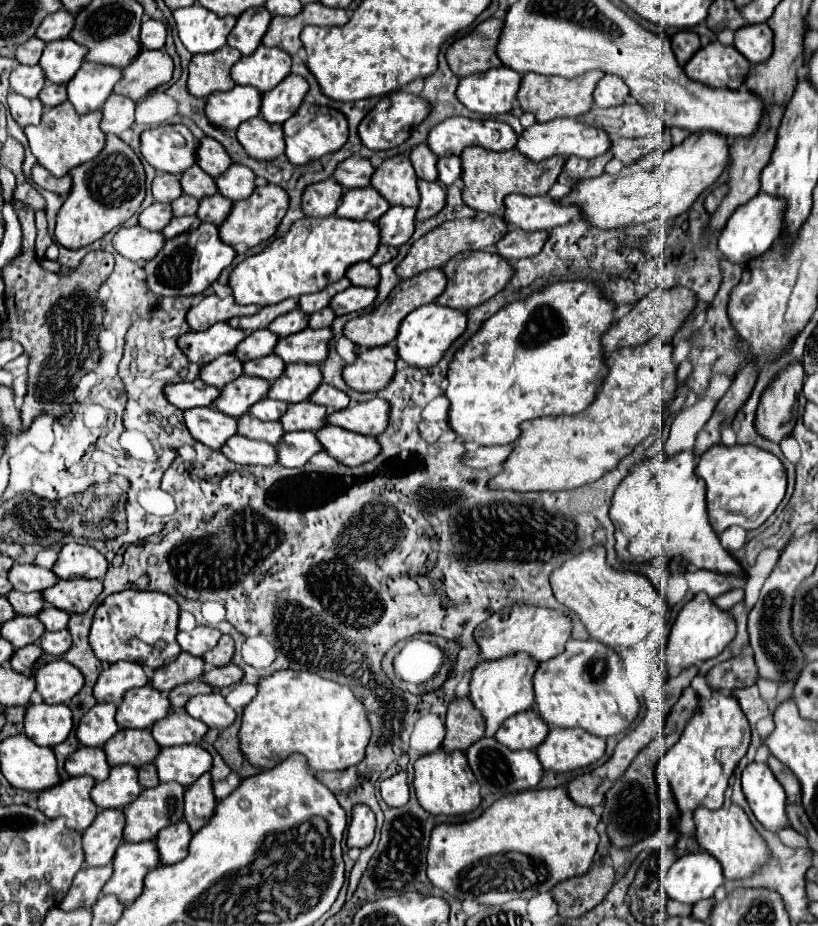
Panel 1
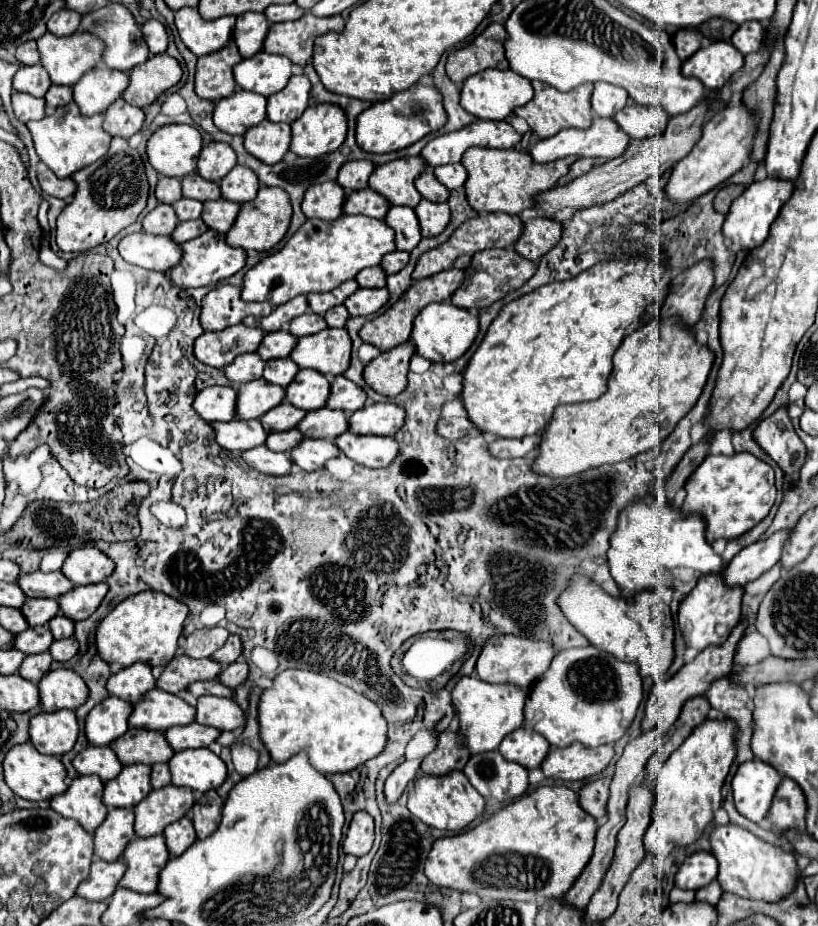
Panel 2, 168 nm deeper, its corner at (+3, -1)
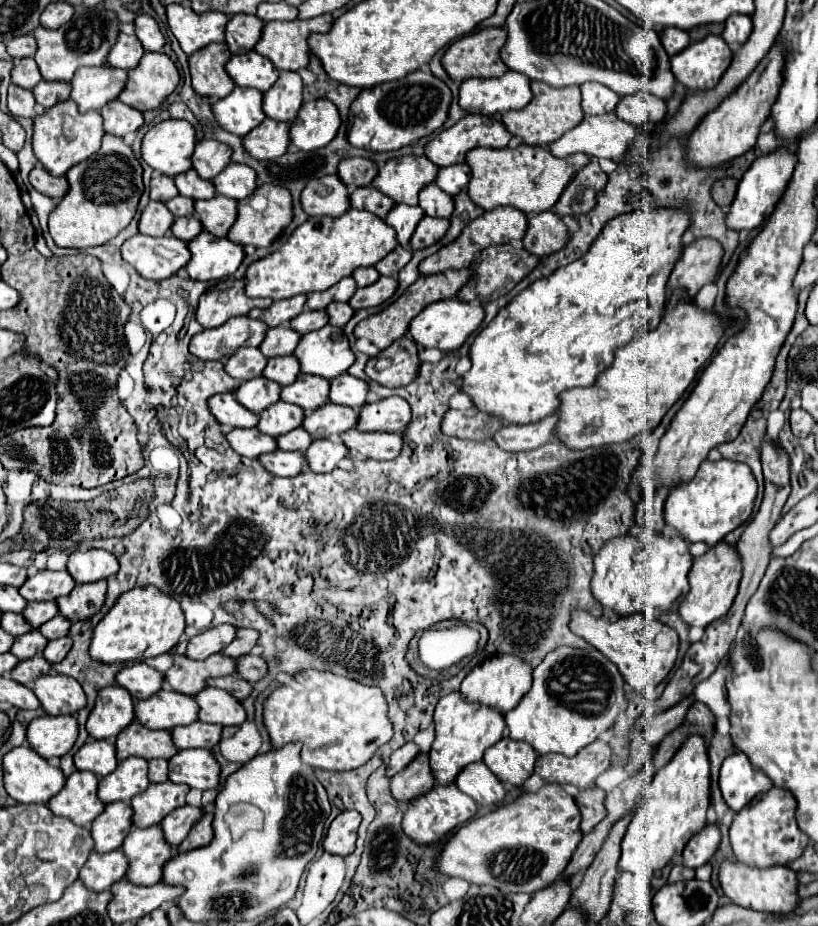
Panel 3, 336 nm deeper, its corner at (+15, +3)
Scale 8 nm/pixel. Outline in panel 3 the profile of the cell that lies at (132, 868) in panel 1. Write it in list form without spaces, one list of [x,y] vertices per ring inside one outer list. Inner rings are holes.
[[[151,826],[149,830],[133,828],[125,838],[121,852],[129,860],[125,878],[133,884],[157,884],[161,880],[163,864],[173,856],[171,846],[163,840],[161,826]]]

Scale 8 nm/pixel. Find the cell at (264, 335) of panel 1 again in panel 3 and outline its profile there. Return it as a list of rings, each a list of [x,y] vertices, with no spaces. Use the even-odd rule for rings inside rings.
[[[277,326],[277,328],[269,328],[265,332],[265,338],[259,346],[259,350],[271,358],[271,356],[283,356],[283,354],[291,354],[299,342],[299,334],[289,328],[289,326]]]

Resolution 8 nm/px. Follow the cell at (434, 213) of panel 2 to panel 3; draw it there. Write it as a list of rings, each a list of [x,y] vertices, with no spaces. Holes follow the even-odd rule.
[[[423,216],[421,222],[417,224],[415,232],[413,232],[413,238],[411,238],[411,248],[413,250],[419,250],[419,248],[425,248],[425,246],[431,246],[433,242],[437,242],[443,234],[445,234],[445,228],[449,228],[449,220],[447,218],[433,218],[433,216]]]

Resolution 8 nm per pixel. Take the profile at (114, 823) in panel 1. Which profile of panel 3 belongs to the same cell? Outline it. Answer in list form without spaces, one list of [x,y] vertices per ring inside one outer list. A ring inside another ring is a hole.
[[[125,802],[107,804],[105,810],[91,822],[95,852],[111,852],[121,846],[131,830],[131,806]]]

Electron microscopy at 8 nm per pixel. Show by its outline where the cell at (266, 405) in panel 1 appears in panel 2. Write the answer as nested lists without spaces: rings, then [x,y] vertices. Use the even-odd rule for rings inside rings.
[[[283,400],[279,406],[271,408],[267,414],[263,414],[259,420],[267,432],[285,432],[293,430],[301,418],[305,418],[305,410],[299,410],[291,406],[287,400]]]

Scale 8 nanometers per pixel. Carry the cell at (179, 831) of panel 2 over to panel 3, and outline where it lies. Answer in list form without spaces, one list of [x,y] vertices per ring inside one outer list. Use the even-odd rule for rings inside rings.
[[[181,806],[177,810],[173,810],[173,814],[167,814],[161,822],[163,828],[163,838],[165,842],[177,850],[179,844],[187,838],[191,826],[201,818],[203,808],[193,808],[193,806]]]

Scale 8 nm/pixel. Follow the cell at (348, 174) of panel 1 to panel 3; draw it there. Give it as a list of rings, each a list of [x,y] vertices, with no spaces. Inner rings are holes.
[[[349,158],[337,166],[337,176],[349,190],[369,186],[375,174],[377,166],[367,158]]]

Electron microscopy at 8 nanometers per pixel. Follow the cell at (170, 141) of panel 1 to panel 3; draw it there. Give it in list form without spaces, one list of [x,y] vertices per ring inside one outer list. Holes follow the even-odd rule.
[[[163,120],[143,138],[141,156],[157,172],[177,176],[191,168],[195,130],[187,120]]]

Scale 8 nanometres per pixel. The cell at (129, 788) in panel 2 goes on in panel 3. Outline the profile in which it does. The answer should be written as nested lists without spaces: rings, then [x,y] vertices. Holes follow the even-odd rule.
[[[127,758],[119,762],[119,766],[105,778],[99,780],[99,800],[103,804],[111,802],[129,802],[135,794],[143,792],[149,786],[147,778],[147,760],[143,758]]]

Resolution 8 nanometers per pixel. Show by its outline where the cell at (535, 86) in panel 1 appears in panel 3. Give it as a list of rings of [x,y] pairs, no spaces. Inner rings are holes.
[[[531,82],[531,92],[533,100],[521,108],[521,110],[511,110],[503,114],[503,124],[505,128],[513,134],[519,136],[525,144],[533,146],[547,146],[549,142],[561,138],[567,130],[575,128],[583,120],[583,110],[581,110],[581,92],[579,86],[569,86],[569,88],[551,88],[545,82]]]

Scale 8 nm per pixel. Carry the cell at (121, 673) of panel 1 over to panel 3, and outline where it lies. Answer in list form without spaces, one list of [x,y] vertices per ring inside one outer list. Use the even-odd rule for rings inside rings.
[[[133,662],[121,668],[115,676],[115,684],[129,690],[135,700],[149,698],[163,686],[163,672],[149,668],[145,662]]]

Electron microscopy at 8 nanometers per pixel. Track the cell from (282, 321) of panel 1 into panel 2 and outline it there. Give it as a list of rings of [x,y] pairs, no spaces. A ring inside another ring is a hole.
[[[307,312],[303,316],[297,316],[291,324],[289,324],[289,332],[295,334],[297,338],[301,336],[311,336],[311,334],[317,334],[321,330],[327,328],[327,322],[323,316],[315,314],[315,312]]]

